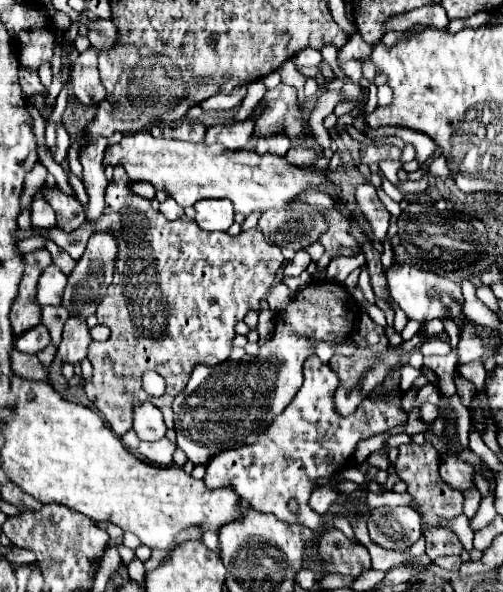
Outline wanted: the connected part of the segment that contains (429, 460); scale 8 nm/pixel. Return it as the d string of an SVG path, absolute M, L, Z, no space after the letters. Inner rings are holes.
M425 441L423 445L413 443L399 447L399 457L395 461L395 471L407 483L407 493L413 495L417 513L431 527L437 527L441 519L453 519L463 513L461 491L455 491L449 485L445 485L445 481L441 481L441 477L437 475L437 463L439 463L439 451L435 451L435 447L429 441Z

